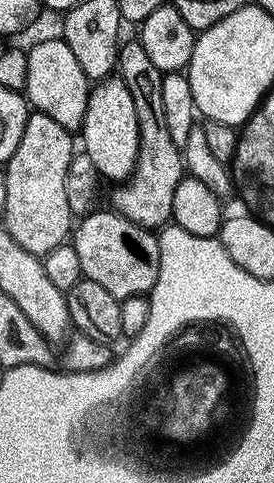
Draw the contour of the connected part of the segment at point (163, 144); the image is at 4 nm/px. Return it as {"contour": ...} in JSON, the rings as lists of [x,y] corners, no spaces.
{"contour":[[[139,41],[125,42],[119,48],[118,77],[130,89],[130,97],[134,97],[134,106],[137,107],[138,129],[140,130],[139,162],[132,178],[127,180],[130,189],[124,188],[124,211],[121,216],[138,224],[144,221],[144,227],[156,229],[156,226],[165,226],[170,218],[166,213],[173,209],[174,195],[177,185],[174,177],[168,177],[166,171],[158,171],[152,167],[164,165],[178,165],[178,160],[183,157],[180,148],[170,137],[170,130],[166,123],[165,102],[162,99],[162,89],[165,74],[154,65],[150,53],[146,53],[146,45]]]}

